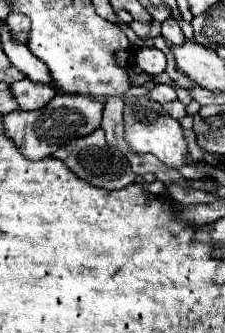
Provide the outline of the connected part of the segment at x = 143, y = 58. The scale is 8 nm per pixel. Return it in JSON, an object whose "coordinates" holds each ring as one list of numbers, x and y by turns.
{"coordinates":[[140,49,134,61,136,67,148,75,160,75,166,69,166,55,160,49]]}

